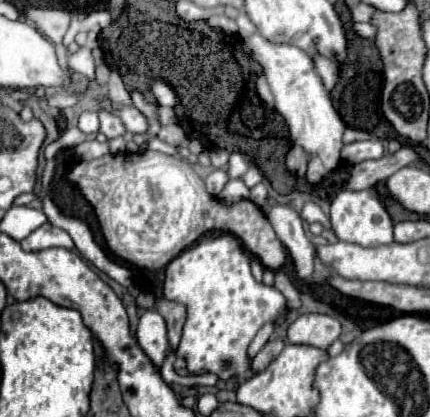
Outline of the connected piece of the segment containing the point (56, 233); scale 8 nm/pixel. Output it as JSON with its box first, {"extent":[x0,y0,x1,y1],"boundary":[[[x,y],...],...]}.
{"extent":[21,222,73,252],"boundary":[[[47,222],[47,224],[39,226],[37,230],[33,230],[27,238],[23,238],[21,248],[29,250],[29,252],[37,252],[37,250],[45,250],[45,248],[67,248],[67,250],[71,250],[73,240],[65,230]]]}

